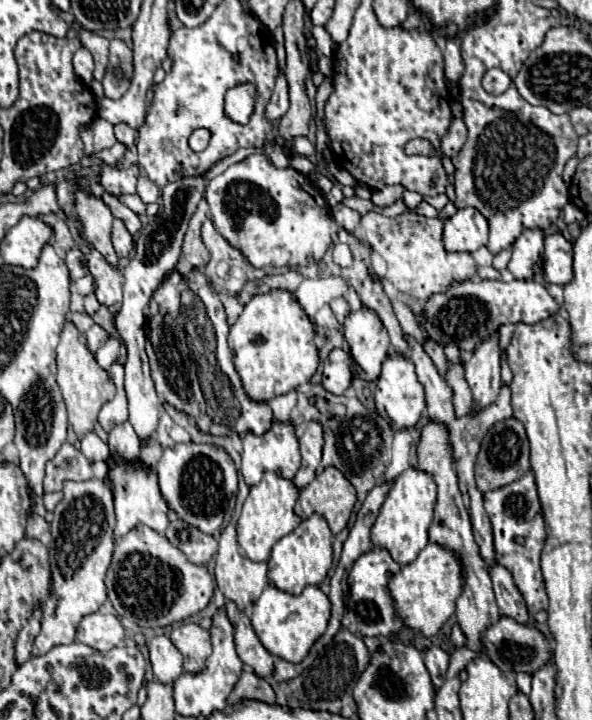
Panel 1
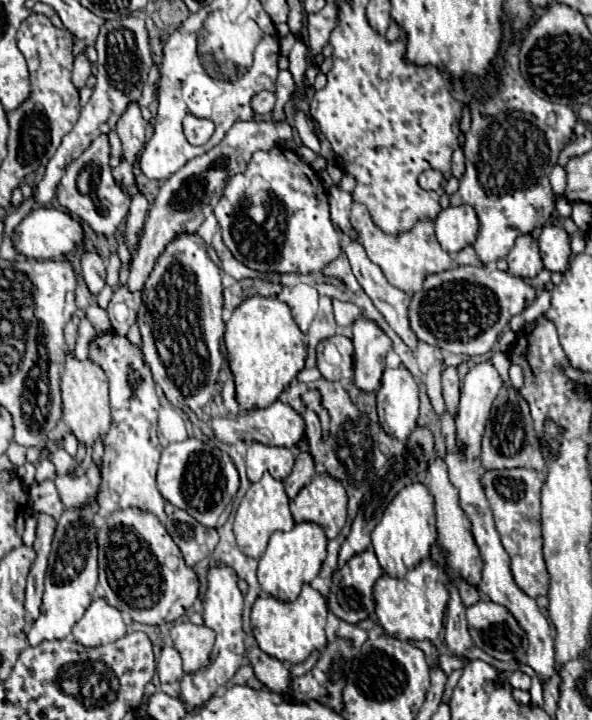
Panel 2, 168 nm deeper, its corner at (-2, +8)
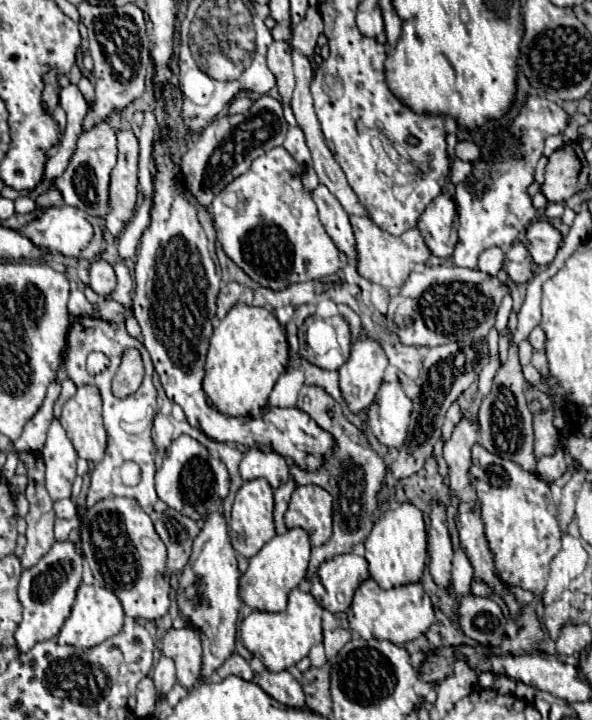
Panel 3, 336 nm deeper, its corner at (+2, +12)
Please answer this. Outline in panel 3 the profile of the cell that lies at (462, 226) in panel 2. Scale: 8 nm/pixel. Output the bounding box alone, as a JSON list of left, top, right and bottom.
[418,194,456,258]

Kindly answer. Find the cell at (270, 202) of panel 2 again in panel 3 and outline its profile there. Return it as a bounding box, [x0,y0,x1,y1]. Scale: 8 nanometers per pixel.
[210,148,348,290]

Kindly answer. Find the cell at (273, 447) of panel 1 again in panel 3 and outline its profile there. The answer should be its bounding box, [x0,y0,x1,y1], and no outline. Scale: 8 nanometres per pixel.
[240,450,290,490]

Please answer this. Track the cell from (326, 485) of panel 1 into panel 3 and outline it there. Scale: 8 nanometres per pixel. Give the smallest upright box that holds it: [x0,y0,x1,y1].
[284,486,332,546]

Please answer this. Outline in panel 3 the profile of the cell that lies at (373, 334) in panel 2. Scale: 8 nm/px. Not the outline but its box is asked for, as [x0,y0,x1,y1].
[340,338,388,414]

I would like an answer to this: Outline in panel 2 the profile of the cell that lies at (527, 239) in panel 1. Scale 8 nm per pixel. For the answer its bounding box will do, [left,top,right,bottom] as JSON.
[506,234,544,278]

